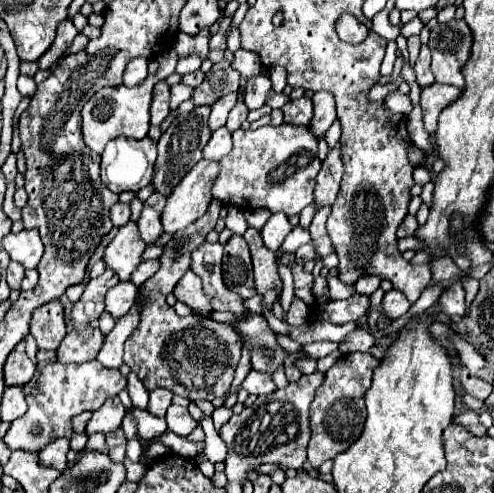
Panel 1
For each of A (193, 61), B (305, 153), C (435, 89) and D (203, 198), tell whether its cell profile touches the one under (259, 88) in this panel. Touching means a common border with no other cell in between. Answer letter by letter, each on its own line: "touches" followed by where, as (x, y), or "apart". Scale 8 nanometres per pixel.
A: apart
B: apart
C: apart
D: apart

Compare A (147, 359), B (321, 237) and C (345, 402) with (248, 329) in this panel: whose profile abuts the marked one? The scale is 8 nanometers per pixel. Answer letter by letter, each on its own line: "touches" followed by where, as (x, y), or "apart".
A: touches (239, 335)
B: apart
C: apart

